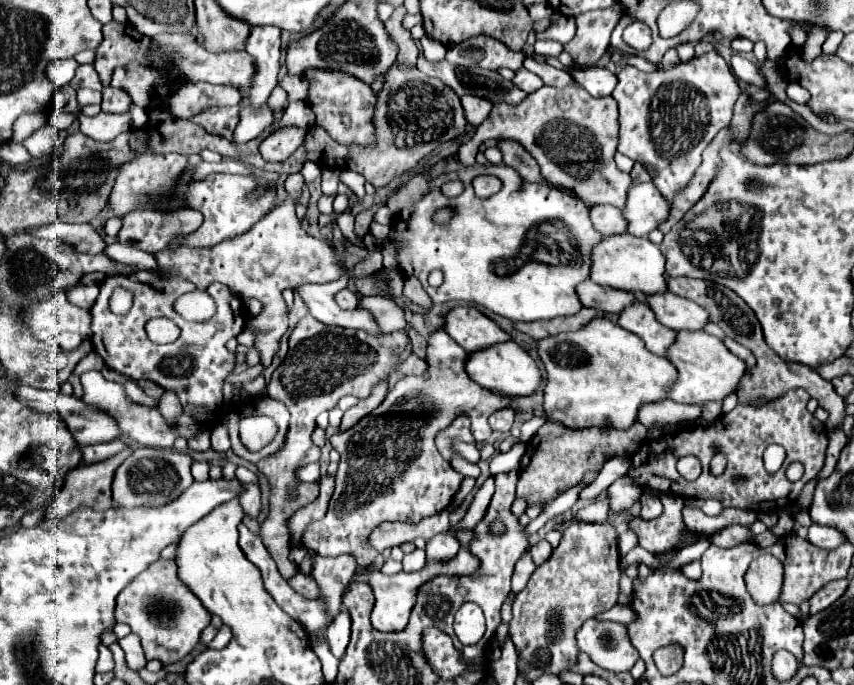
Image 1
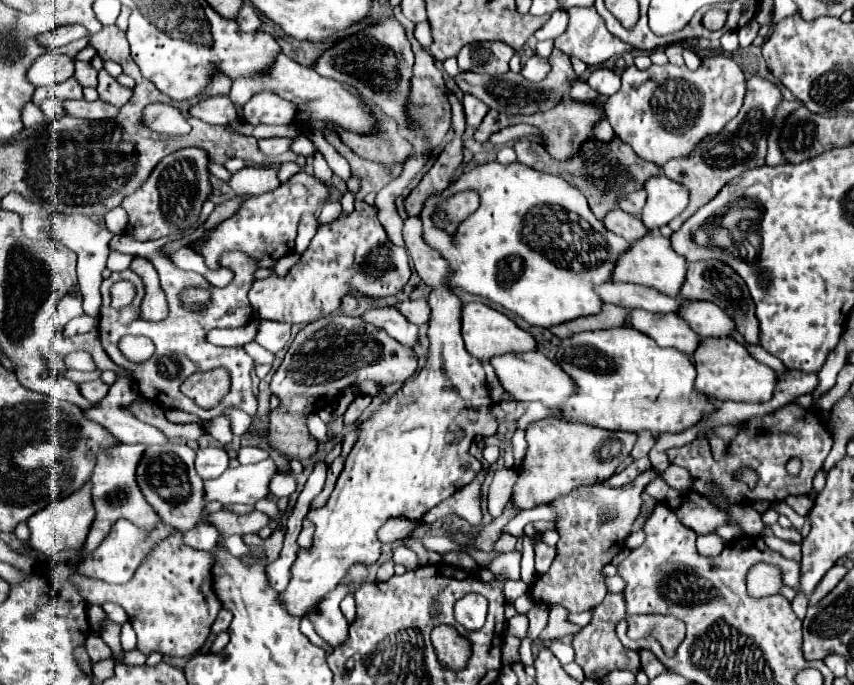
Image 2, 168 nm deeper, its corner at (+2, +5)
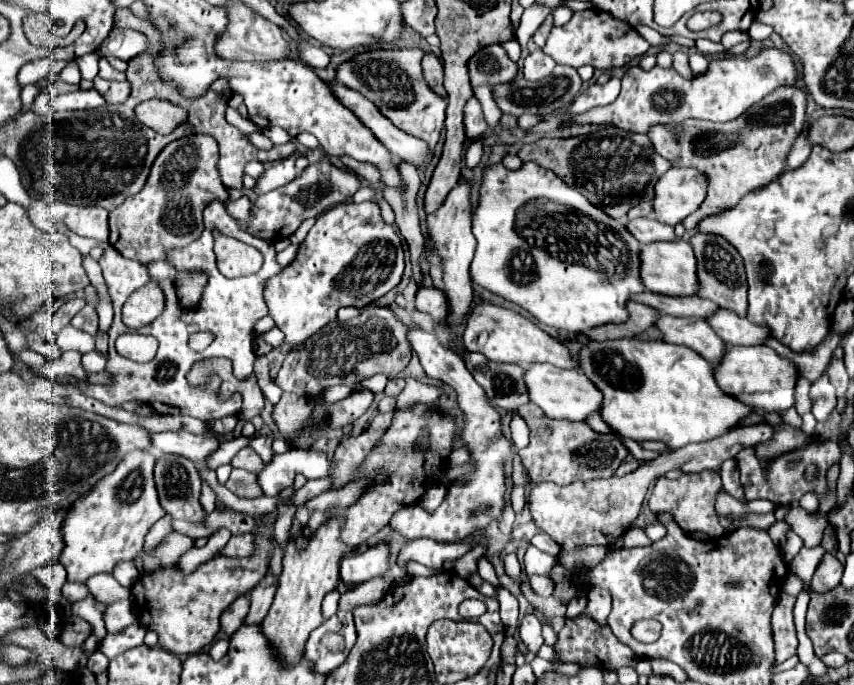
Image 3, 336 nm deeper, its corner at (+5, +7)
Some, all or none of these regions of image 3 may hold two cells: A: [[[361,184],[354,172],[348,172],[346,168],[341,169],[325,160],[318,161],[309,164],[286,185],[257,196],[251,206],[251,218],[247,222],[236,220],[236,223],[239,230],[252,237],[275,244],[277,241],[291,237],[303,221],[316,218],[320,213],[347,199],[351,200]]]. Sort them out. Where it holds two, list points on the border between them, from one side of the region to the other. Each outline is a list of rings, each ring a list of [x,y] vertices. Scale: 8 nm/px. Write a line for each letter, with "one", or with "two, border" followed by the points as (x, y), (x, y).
A: one

